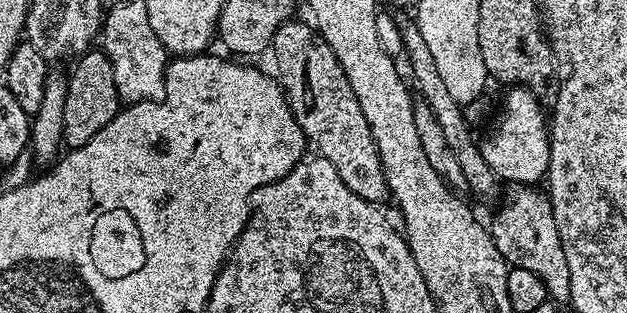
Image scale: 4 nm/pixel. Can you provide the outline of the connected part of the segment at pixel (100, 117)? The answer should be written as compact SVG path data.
M93 47L80 54L76 58L77 66L67 77L67 95L63 103L63 131L61 132L64 144L69 149L78 149L83 147L119 111L119 98L115 91L115 79L113 78L113 68L107 59L107 55L100 48Z

